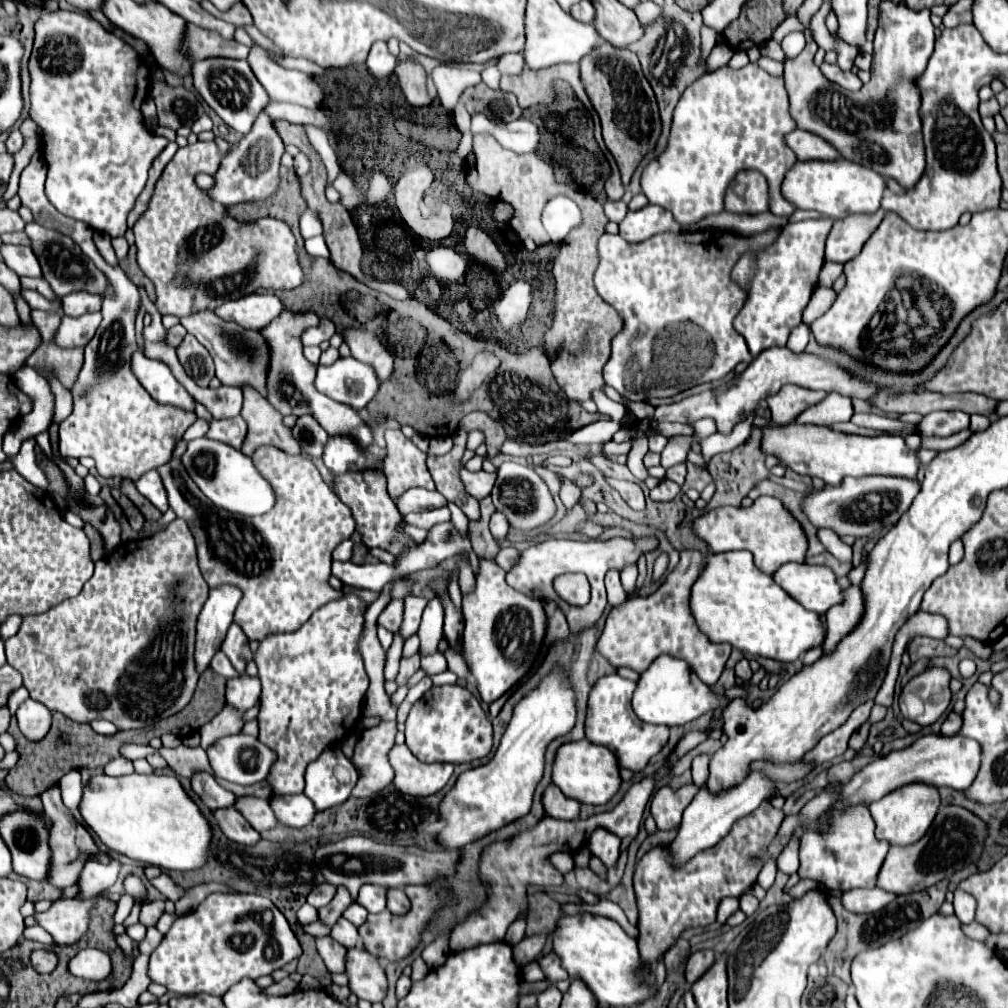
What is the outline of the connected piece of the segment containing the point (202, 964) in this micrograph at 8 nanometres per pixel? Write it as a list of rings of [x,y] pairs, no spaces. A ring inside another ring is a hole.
[[[211,893],[195,911],[173,921],[159,947],[151,953],[149,975],[177,995],[209,993],[221,997],[243,977],[271,975],[299,957],[301,945],[271,899],[255,893]]]

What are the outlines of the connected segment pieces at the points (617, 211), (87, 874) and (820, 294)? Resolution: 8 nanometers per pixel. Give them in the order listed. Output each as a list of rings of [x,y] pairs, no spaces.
[[[607,201],[605,203],[605,215],[609,221],[621,223],[623,217],[627,215],[627,205],[623,201]]]
[[[113,859],[111,865],[99,865],[95,861],[85,863],[79,873],[79,879],[77,879],[79,891],[77,891],[75,899],[89,901],[89,899],[99,897],[101,891],[109,889],[117,881],[119,869],[121,869],[121,863],[117,859]]]
[[[817,287],[815,293],[813,293],[813,297],[811,297],[811,301],[809,301],[809,305],[803,311],[803,323],[811,325],[817,317],[821,317],[833,305],[835,297],[837,297],[837,293],[833,289]]]

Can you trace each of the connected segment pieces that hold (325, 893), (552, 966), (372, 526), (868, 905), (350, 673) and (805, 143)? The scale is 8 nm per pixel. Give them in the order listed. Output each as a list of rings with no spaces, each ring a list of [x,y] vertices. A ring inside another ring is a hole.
[[[321,883],[311,889],[311,893],[307,895],[307,903],[313,905],[315,909],[321,909],[323,905],[327,905],[333,899],[333,895],[335,895],[335,885]]]
[[[553,953],[543,955],[543,957],[539,959],[539,965],[541,965],[541,971],[543,971],[545,979],[549,979],[551,983],[557,983],[557,981],[561,981],[561,979],[567,979],[565,969],[561,967],[559,959],[553,957]]]
[[[381,469],[347,471],[343,475],[335,475],[333,491],[351,509],[353,519],[355,519],[355,531],[361,533],[361,539],[367,547],[381,547],[395,555],[395,553],[399,553],[399,545],[415,543],[405,533],[399,533],[399,535],[395,533],[395,525],[401,521],[401,513],[397,511],[395,503],[387,495],[387,481],[385,481],[385,475]]]
[[[879,887],[873,889],[851,889],[843,893],[843,905],[845,909],[853,913],[873,913],[883,909],[895,899],[895,893],[887,893]]]
[[[345,595],[341,601],[333,601],[317,609],[307,623],[301,625],[295,633],[271,635],[261,641],[255,661],[259,667],[261,679],[261,711],[259,711],[259,741],[267,743],[277,751],[277,761],[267,777],[275,795],[301,793],[305,785],[305,767],[319,757],[319,753],[331,743],[343,739],[343,735],[357,725],[361,717],[363,699],[369,687],[369,677],[363,669],[363,659],[357,651],[357,641],[363,631],[363,613],[365,603],[355,595]]]
[[[795,129],[785,135],[785,145],[795,153],[797,161],[809,161],[809,159],[837,159],[839,155],[827,141],[823,141],[819,135]]]

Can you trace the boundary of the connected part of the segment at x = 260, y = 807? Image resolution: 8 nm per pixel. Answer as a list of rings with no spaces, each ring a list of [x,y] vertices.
[[[237,797],[235,809],[257,831],[267,831],[267,829],[277,825],[275,815],[271,813],[271,807],[269,807],[267,799],[261,799],[261,797]]]

